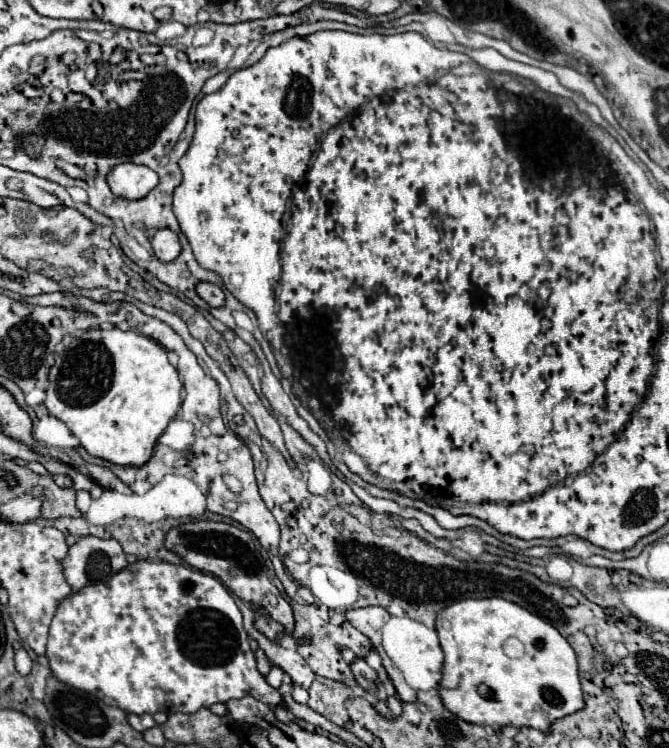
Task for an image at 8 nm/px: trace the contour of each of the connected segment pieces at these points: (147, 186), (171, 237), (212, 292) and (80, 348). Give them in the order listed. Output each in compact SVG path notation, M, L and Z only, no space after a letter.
M120 164L108 174L110 190L124 200L140 200L158 186L158 174L148 166Z
M162 228L162 230L158 230L154 234L152 248L154 248L154 256L158 260L162 260L162 262L176 260L180 256L180 250L182 250L178 236L172 230L168 230L168 228Z
M202 282L202 284L198 284L196 292L198 292L198 296L200 296L210 308L220 308L220 306L224 306L224 292L222 292L220 286Z
M118 328L84 330L60 354L56 354L48 380L50 386L44 404L50 416L62 420L90 456L118 466L144 466L154 452L160 434L176 416L182 402L178 370L168 362L164 348L136 332L122 332Z

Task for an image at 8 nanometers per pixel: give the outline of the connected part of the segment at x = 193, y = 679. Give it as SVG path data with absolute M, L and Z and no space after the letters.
M136 562L126 566L122 572L118 572L116 576L110 578L110 582L102 584L92 584L86 586L84 590L72 594L70 598L66 598L60 606L58 612L50 624L50 636L48 636L48 652L46 658L50 662L50 670L52 674L68 684L74 686L78 690L84 690L96 698L100 698L102 702L106 702L108 706L118 706L126 712L134 712L134 714L156 714L156 712L166 712L166 714L176 714L176 712L184 712L184 714L192 714L200 708L208 708L216 702L228 702L232 698L242 698L242 696L254 696L258 700L262 700L264 704L276 708L276 706L284 706L286 702L282 698L282 694L278 690L274 690L272 686L266 684L266 680L260 676L258 668L256 668L256 658L252 656L250 644L248 644L248 634L242 628L242 614L234 604L234 598L230 596L230 592L210 574L202 574L198 570L190 570L186 566L174 566L168 562Z

